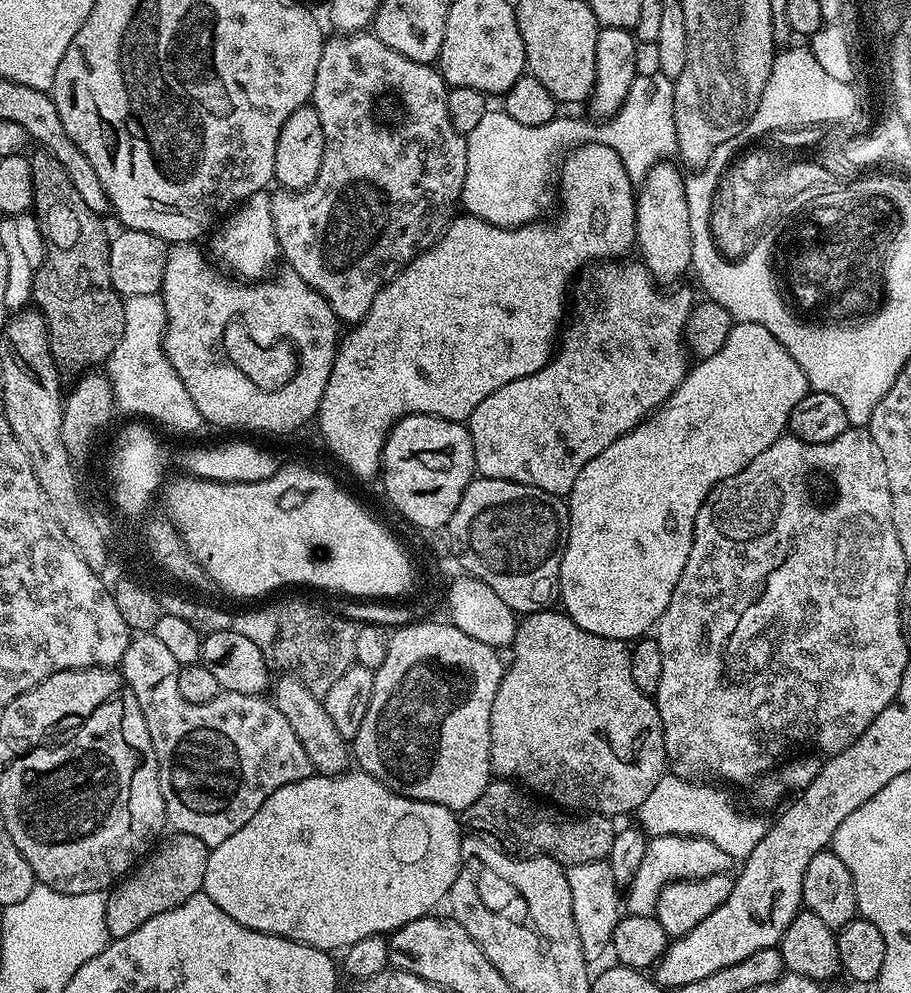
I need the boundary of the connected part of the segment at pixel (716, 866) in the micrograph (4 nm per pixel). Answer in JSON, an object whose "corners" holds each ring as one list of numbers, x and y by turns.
{"corners":[[653,836,648,841,648,849,642,858,642,866,638,866,638,874,634,874,628,892,627,911,633,916,651,916,656,911,656,903,662,894,662,890,675,880,697,880,698,878,710,878,710,874,731,873,734,861,730,854,718,850,714,842,706,842,697,836]]}

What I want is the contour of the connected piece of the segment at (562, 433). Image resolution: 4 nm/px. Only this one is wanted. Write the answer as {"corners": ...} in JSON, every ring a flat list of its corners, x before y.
{"corners":[[629,259,627,262,600,262,591,270,585,271,574,284,576,317,573,320,571,317,567,321,562,332,562,339,548,364,542,366,542,370,538,370,526,378,506,382,506,386,502,386,502,390,494,390,494,394,490,394,490,398,482,398,482,402,478,402,478,406,469,414,466,427,472,435,474,462,479,475,486,478,518,482,519,484,529,484,555,496,567,497,568,491,574,486,574,478,578,478,578,474,582,474,582,466,586,466,586,462,590,462,590,458,598,458,598,454,602,454,602,450,606,450,606,446,610,446,610,442,614,442,622,434,626,434,631,428,636,427,647,416,652,415,660,405,667,402,672,391,684,381,684,375,688,373,690,367,690,356,685,347,684,327,687,326,688,316,693,310,694,299,692,300,691,294,684,288,680,288,677,292,672,292,667,296,664,293,667,291,663,287,654,286,653,276,648,272,646,265,639,259,631,260]]}

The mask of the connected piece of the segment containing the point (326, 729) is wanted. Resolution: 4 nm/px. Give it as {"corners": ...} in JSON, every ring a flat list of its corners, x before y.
{"corners":[[283,675,273,683,272,701,293,727,294,734,298,735,298,740,302,743,313,769,321,776,339,776,341,772,349,771,350,748,347,739,335,729,335,723,331,721,323,701,307,690,295,676]]}

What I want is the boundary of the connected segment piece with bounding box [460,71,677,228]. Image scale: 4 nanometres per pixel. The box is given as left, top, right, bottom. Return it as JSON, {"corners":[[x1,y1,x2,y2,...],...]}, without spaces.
{"corners":[[663,71,653,76,637,76,616,115,603,122,596,122,596,125,587,124,584,120,557,118,546,122,546,126,522,126,522,122,514,122,514,118,510,118,502,110,489,110,478,121,478,126,466,133,466,182,460,195,463,211,499,228,520,228,524,224,539,221,543,217,540,215,551,204,553,207,562,153,589,142,613,148,618,158,622,158,628,177,634,182,642,181,653,165,677,153,673,104,675,81,666,76]]}

